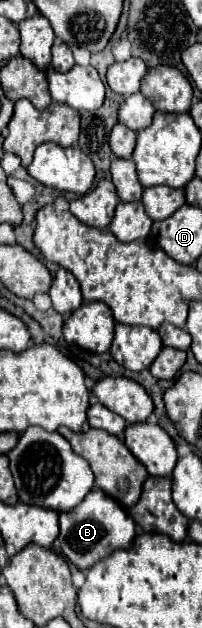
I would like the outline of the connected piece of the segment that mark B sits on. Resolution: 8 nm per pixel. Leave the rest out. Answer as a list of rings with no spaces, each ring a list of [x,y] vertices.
[[[92,488],[88,496],[70,512],[60,514],[60,550],[62,554],[76,564],[80,570],[92,568],[98,560],[112,554],[116,548],[130,548],[132,540],[136,538],[136,524],[128,512],[116,504],[110,496],[106,496],[100,488]]]

